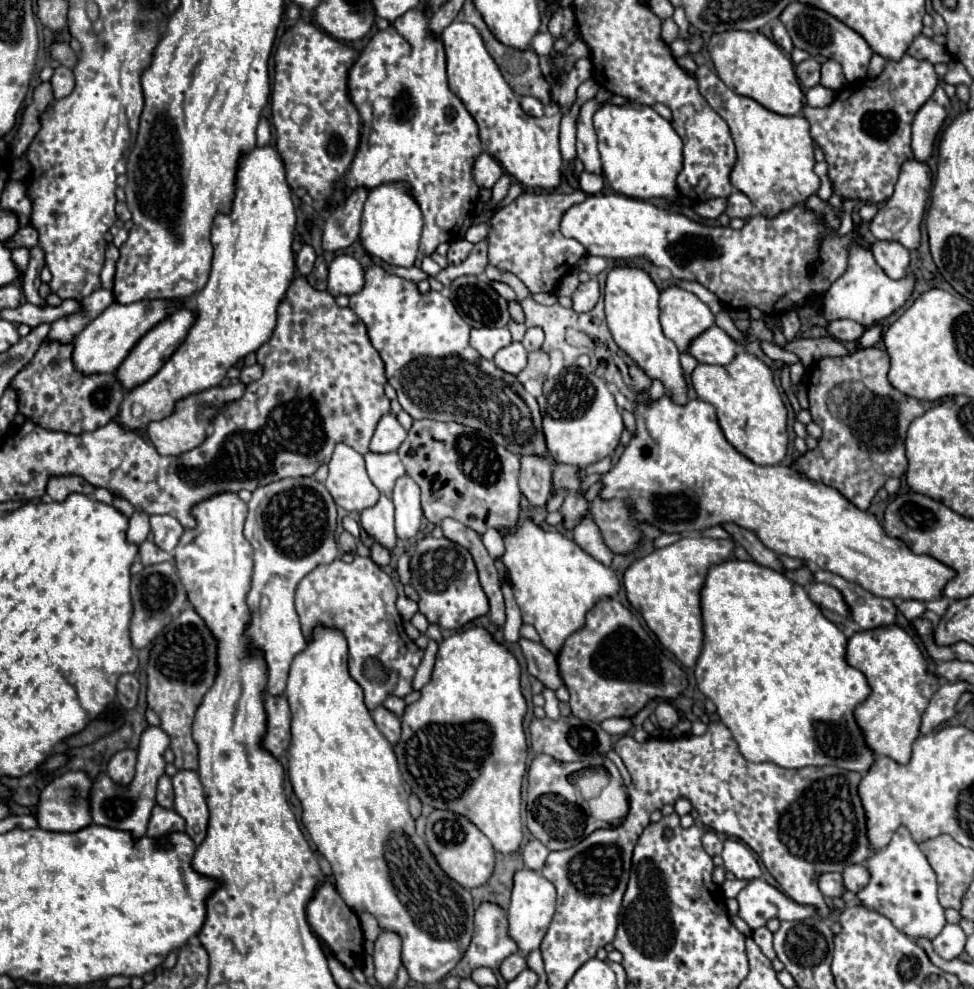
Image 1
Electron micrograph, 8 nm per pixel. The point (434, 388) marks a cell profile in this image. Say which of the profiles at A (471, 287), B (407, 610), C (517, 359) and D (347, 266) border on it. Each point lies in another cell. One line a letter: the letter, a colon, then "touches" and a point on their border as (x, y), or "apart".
A: touches (457, 311)
B: apart
C: touches (502, 369)
D: touches (363, 285)

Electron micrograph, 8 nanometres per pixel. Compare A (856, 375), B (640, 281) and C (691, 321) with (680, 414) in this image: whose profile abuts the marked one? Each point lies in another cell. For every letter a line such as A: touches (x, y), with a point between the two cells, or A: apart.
A: touches (829, 485)
B: touches (676, 402)
C: apart

